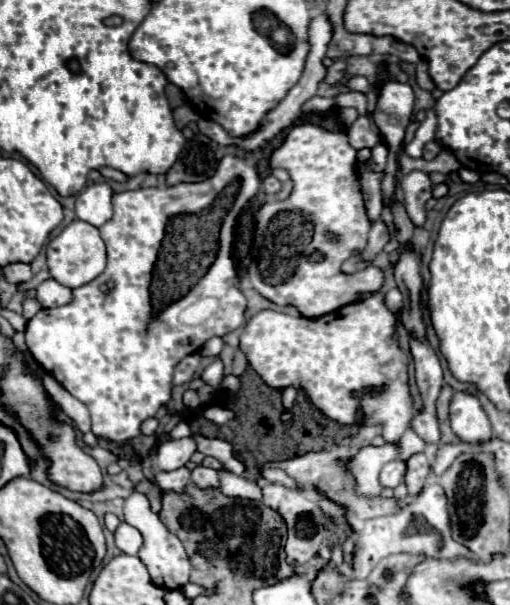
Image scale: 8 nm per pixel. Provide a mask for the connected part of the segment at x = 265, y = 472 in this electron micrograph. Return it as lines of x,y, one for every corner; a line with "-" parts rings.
263,468
261,470
261,476
263,478
267,478
269,482
275,482
275,484
283,484
283,486
287,486
287,488
299,488
297,484
295,484
295,480
293,478
289,478
283,470
271,470
271,468

